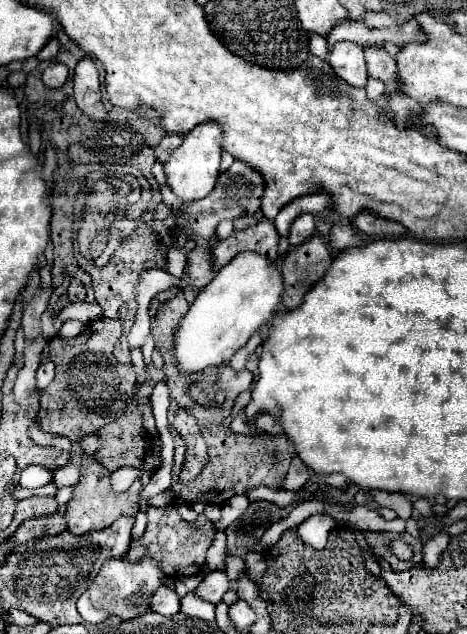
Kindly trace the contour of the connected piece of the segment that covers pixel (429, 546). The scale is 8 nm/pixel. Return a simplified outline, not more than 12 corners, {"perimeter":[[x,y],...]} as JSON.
{"perimeter":[[436,532],[422,538],[424,566],[438,566],[440,554],[446,550],[450,536]]}

